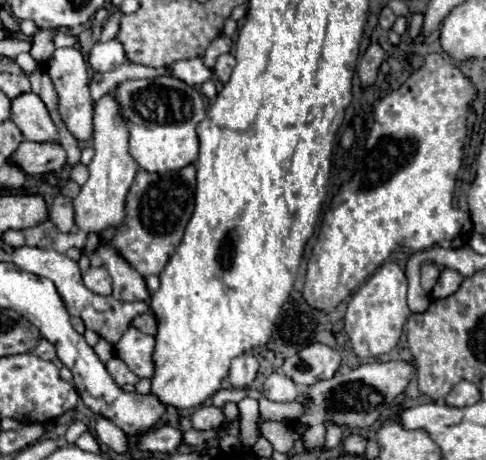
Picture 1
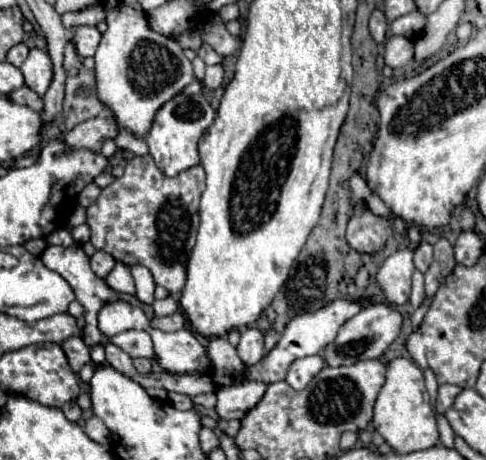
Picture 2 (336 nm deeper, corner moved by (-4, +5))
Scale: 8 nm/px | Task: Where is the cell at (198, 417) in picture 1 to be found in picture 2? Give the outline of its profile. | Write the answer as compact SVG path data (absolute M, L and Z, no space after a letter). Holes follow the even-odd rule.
M242 382L240 386L222 386L216 396L216 414L220 420L234 420L244 418L248 410L252 410L266 392L264 382Z

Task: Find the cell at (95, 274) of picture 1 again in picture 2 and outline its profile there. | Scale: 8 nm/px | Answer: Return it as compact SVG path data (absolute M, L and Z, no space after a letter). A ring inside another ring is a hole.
M98 250L98 252L90 258L90 264L92 264L92 270L94 270L94 274L96 274L98 278L106 278L106 276L112 272L116 260L114 260L110 254L104 254L102 250Z

